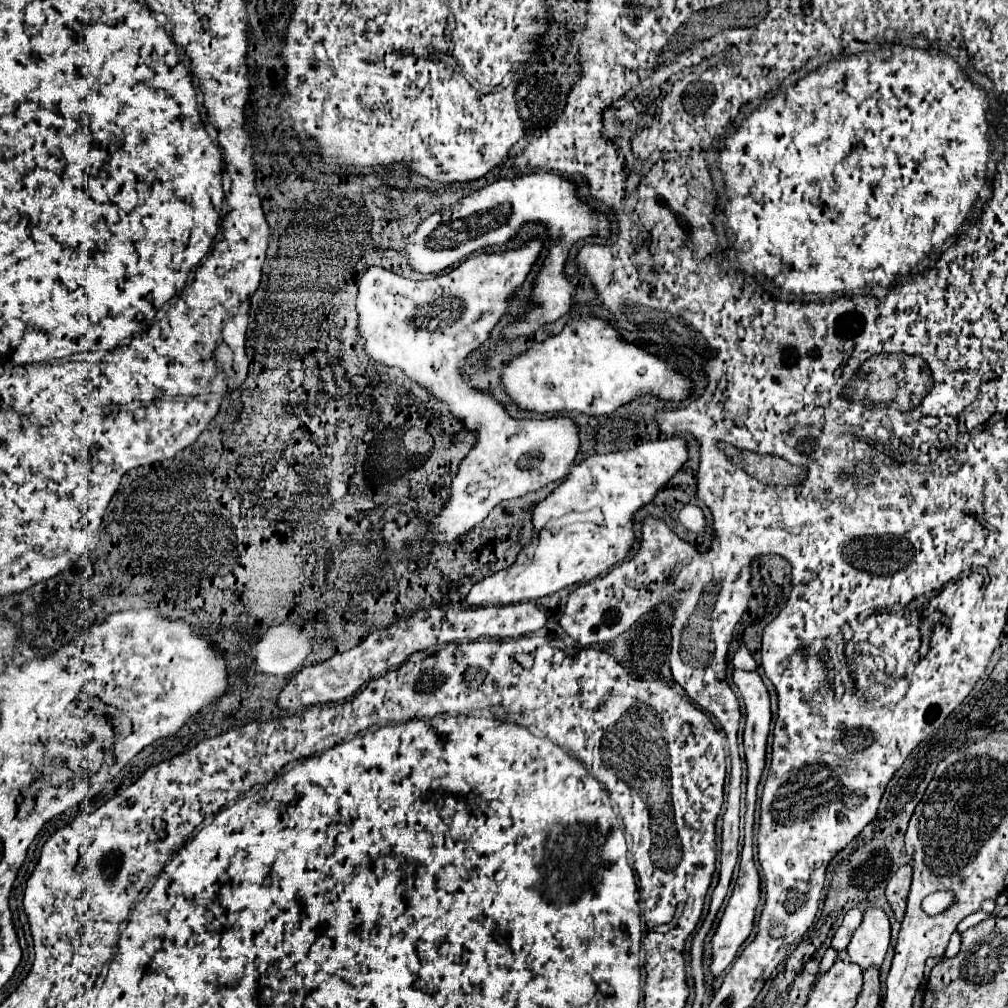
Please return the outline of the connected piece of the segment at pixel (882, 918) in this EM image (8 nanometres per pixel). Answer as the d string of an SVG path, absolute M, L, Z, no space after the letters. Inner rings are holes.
M869 907L863 913L863 923L851 937L847 947L849 961L857 963L861 969L871 965L881 965L889 947L891 925L889 917L881 907Z

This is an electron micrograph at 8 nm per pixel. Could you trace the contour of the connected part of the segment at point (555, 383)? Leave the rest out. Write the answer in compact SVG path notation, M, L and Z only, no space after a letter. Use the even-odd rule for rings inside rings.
M589 315L573 319L569 325L565 325L565 329L559 335L549 337L545 341L537 341L533 345L533 349L527 349L525 353L521 353L521 355L513 357L509 363L505 363L505 367L501 371L501 383L503 383L509 399L521 411L529 411L535 415L583 413L583 415L595 415L595 417L613 413L617 407L629 403L635 397L649 393L649 391L653 391L661 399L679 401L691 389L691 381L687 377L683 377L681 373L677 373L671 363L665 363L639 347L623 343L621 335L611 325L607 325L601 319L589 317Z

